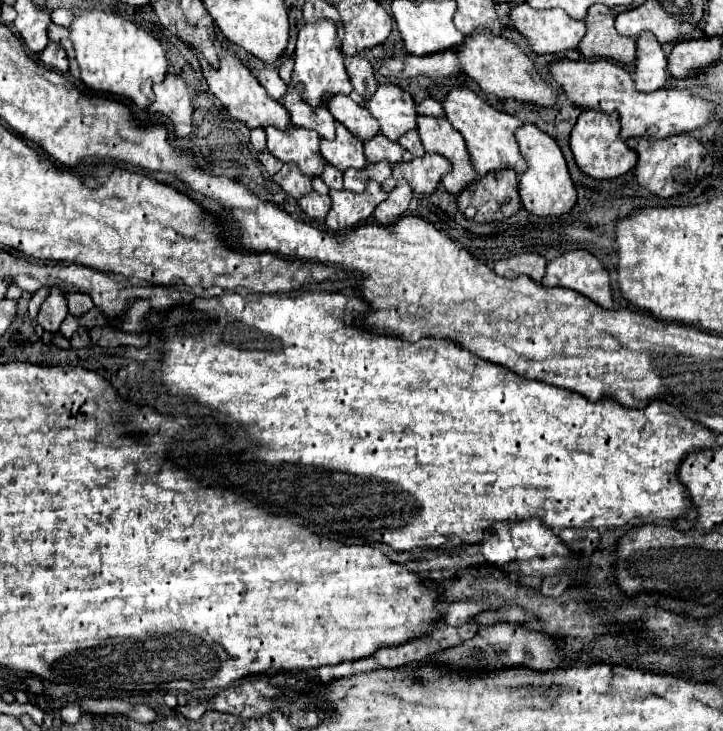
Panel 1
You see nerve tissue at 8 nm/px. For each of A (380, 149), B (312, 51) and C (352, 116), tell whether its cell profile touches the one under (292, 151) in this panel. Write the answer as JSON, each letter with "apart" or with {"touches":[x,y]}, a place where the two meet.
{"A":"apart","B":"apart","C":"apart"}

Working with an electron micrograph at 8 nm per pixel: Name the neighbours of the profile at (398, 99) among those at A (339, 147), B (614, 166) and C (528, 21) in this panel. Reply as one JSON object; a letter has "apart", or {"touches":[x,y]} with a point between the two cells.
{"A":"apart","B":"apart","C":"apart"}

